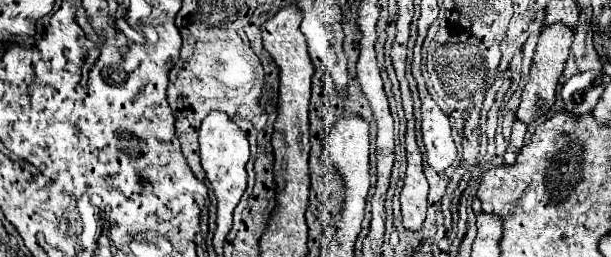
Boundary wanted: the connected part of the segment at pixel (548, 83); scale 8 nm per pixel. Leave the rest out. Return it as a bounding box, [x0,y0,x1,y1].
[516,23,572,125]

